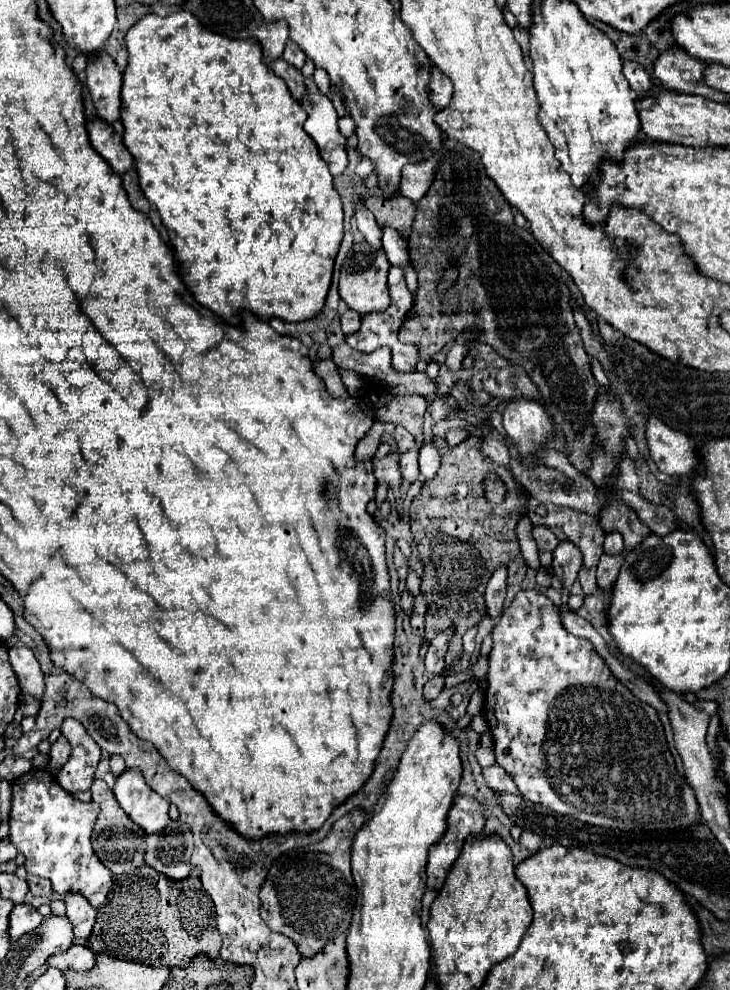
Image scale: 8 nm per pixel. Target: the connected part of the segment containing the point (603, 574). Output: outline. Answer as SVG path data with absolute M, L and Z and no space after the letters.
M602 555L602 557L600 557L598 569L596 569L596 579L598 579L598 587L600 587L600 589L610 591L612 583L616 581L616 575L618 575L618 571L620 571L620 567L622 567L622 561L624 561L624 555L620 555L620 557Z

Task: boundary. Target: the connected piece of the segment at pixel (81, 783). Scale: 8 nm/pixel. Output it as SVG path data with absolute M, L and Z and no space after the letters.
M64 719L60 731L70 741L72 753L68 763L58 771L56 781L68 793L86 791L92 785L94 771L100 761L100 747L90 735L86 735L86 729L76 719Z

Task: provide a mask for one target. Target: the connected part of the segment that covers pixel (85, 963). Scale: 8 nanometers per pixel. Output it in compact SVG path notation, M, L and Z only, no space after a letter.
M72 945L66 953L58 953L58 955L52 955L48 959L48 965L50 967L56 967L56 969L76 969L76 971L88 971L92 969L96 963L96 955L94 951L90 951L88 947L84 945Z

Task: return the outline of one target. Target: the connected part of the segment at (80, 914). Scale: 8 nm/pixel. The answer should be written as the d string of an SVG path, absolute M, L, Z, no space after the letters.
M72 891L70 895L64 895L64 903L66 903L66 915L74 923L76 939L88 939L96 921L96 909L90 905L90 901L86 901L86 897Z

